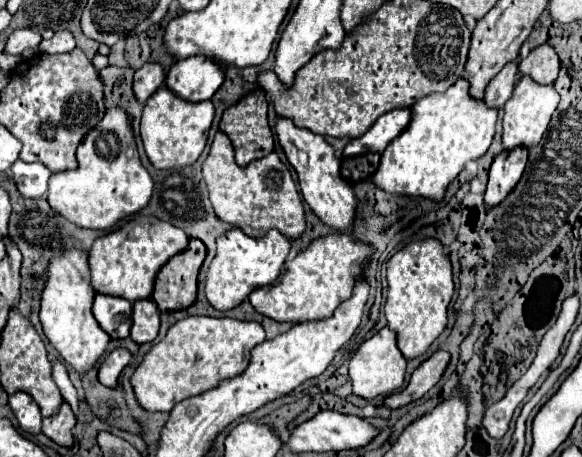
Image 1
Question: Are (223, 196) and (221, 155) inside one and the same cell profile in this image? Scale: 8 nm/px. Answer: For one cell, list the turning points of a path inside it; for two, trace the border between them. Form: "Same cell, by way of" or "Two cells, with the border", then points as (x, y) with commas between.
Same cell, by way of (214, 179)

